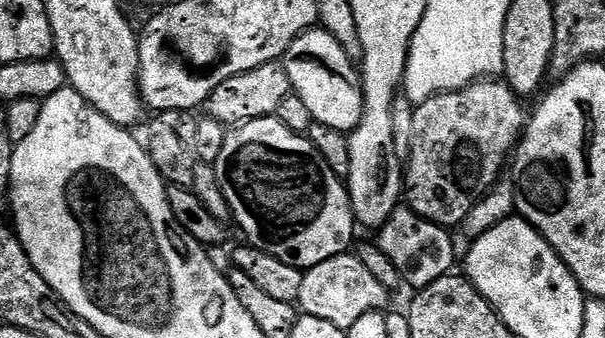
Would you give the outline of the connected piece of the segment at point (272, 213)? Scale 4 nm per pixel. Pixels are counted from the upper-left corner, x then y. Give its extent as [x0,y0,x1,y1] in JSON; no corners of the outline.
[214,116,357,269]

